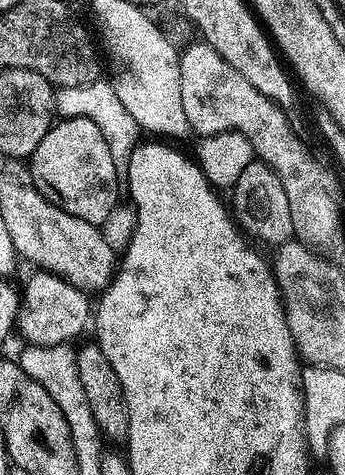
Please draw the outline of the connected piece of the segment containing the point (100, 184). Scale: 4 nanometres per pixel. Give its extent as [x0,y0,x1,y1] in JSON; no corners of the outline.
[27,117,119,227]

